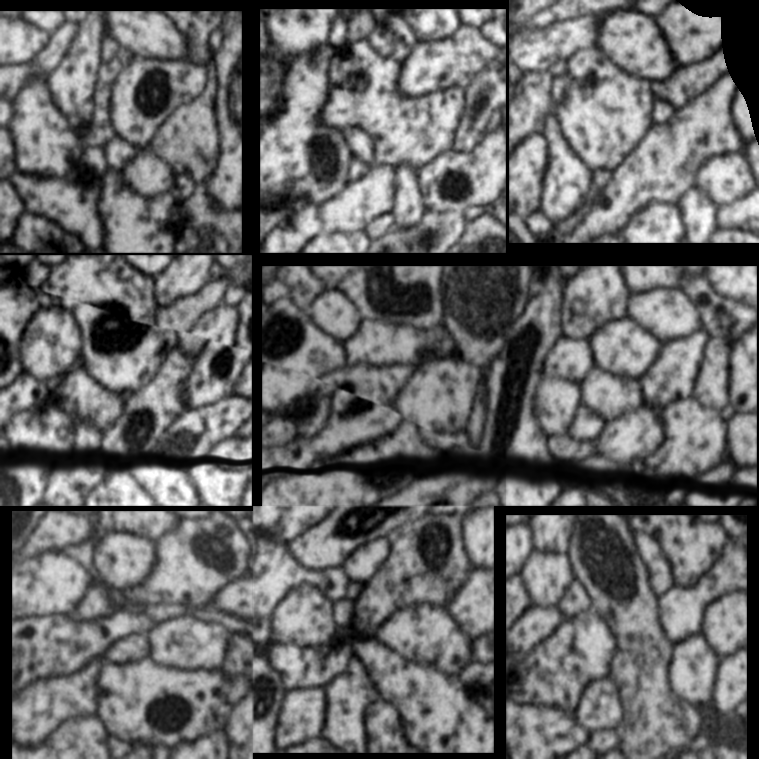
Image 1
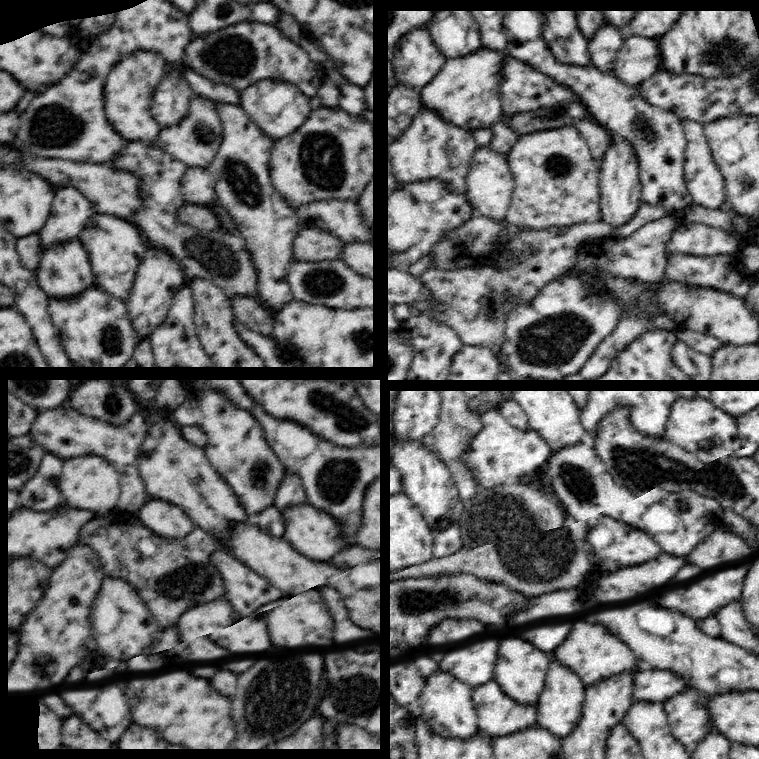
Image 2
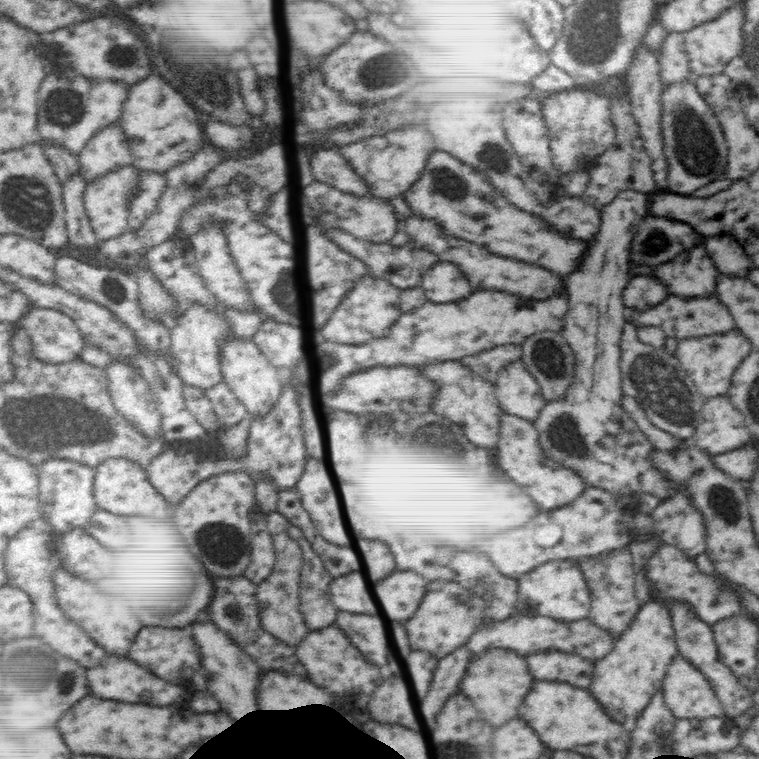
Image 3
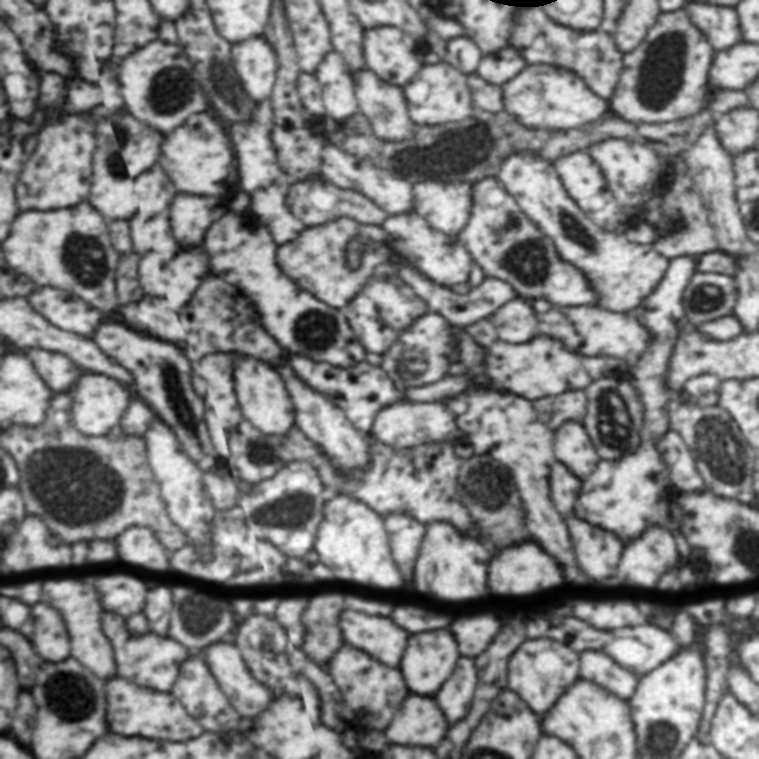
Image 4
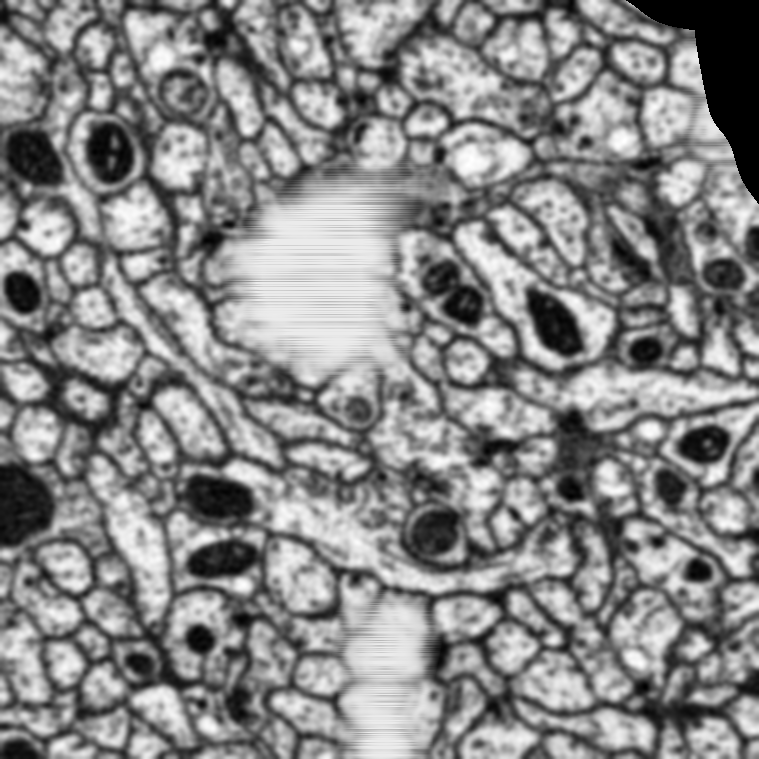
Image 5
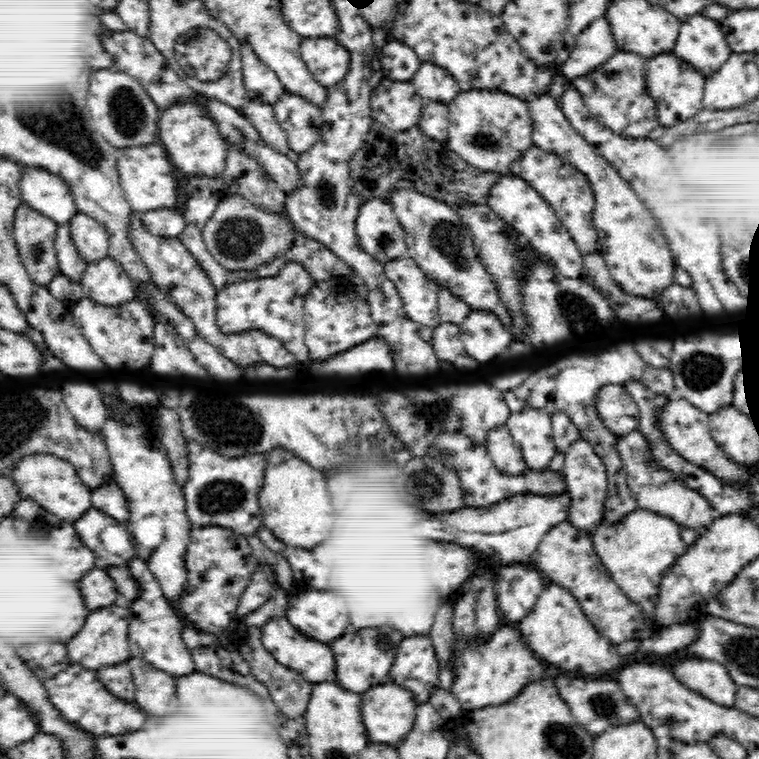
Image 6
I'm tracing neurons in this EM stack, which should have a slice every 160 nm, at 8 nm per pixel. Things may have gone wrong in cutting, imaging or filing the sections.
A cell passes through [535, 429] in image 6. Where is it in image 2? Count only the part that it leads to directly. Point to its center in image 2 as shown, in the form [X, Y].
[551, 411]

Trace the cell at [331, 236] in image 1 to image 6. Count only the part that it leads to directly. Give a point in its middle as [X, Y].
[485, 336]

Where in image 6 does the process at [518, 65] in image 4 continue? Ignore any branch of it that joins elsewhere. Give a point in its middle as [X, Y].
[434, 83]

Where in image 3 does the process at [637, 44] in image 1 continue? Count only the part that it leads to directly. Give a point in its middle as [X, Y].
[625, 681]

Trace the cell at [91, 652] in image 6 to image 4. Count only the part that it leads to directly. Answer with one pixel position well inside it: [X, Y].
[158, 609]

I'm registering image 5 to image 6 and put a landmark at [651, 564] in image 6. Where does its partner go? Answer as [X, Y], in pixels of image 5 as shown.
[646, 627]

